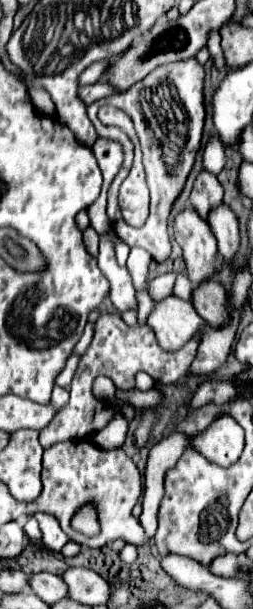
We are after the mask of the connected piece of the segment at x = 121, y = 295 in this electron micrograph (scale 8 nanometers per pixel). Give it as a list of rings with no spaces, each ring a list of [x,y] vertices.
[[[101,237],[101,247],[99,247],[99,269],[101,273],[109,279],[109,299],[117,307],[117,311],[125,311],[129,307],[137,307],[135,301],[135,287],[131,281],[131,275],[125,267],[119,267],[113,255],[113,245],[107,237]]]

